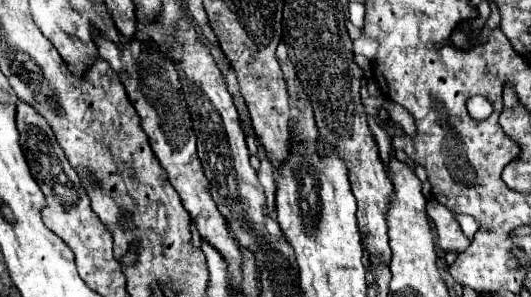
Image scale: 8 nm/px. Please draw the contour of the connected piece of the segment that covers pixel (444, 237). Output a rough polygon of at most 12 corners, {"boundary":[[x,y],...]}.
{"boundary":[[436,199],[428,201],[428,217],[444,251],[462,253],[464,237],[452,211]]}

